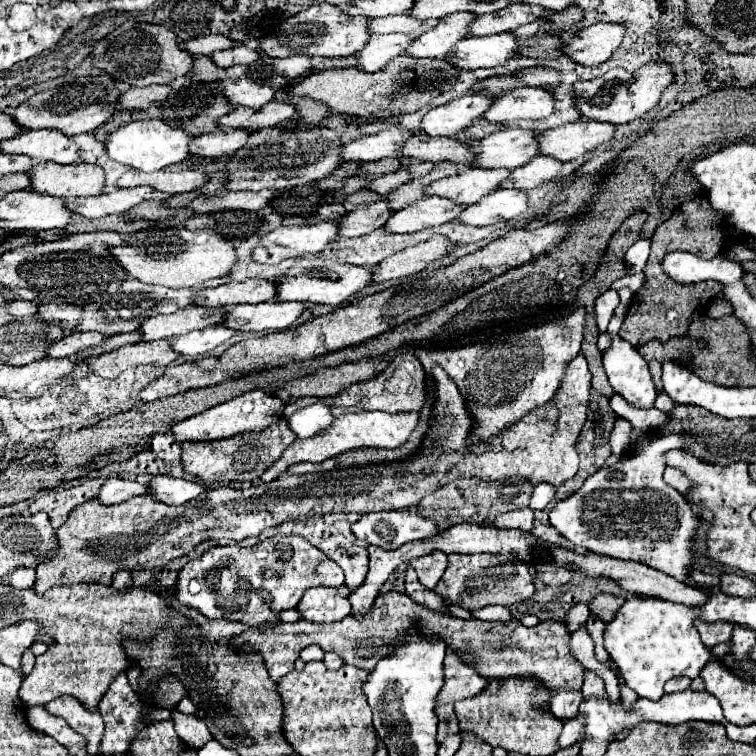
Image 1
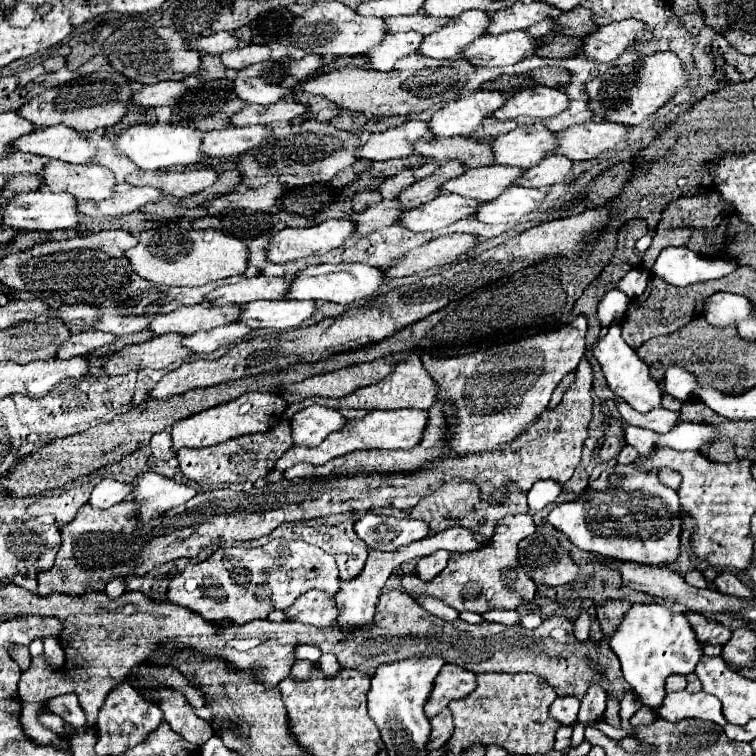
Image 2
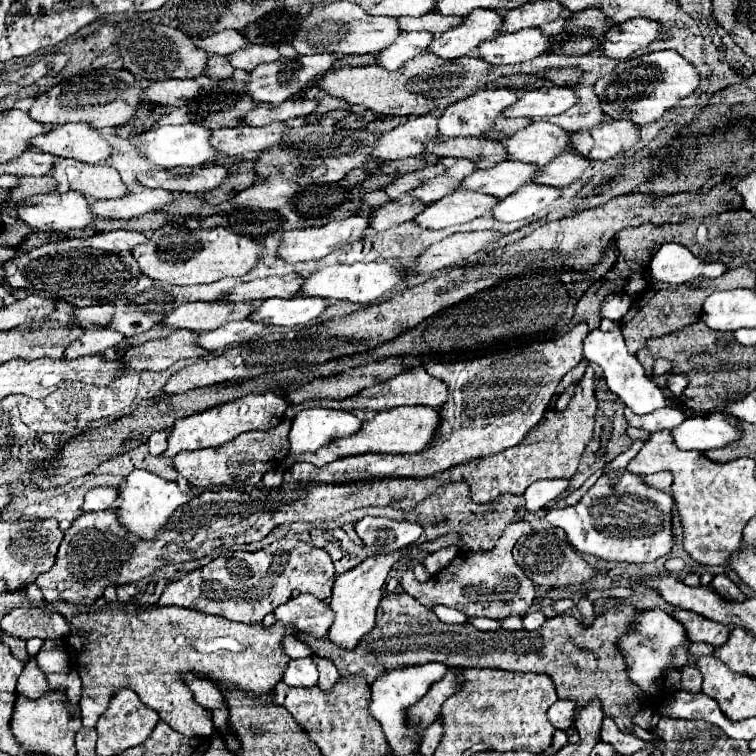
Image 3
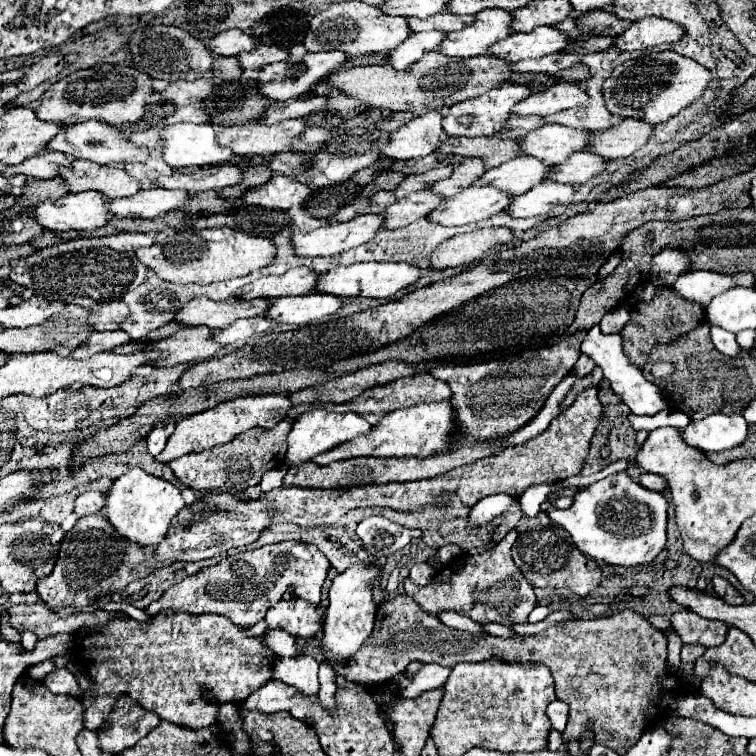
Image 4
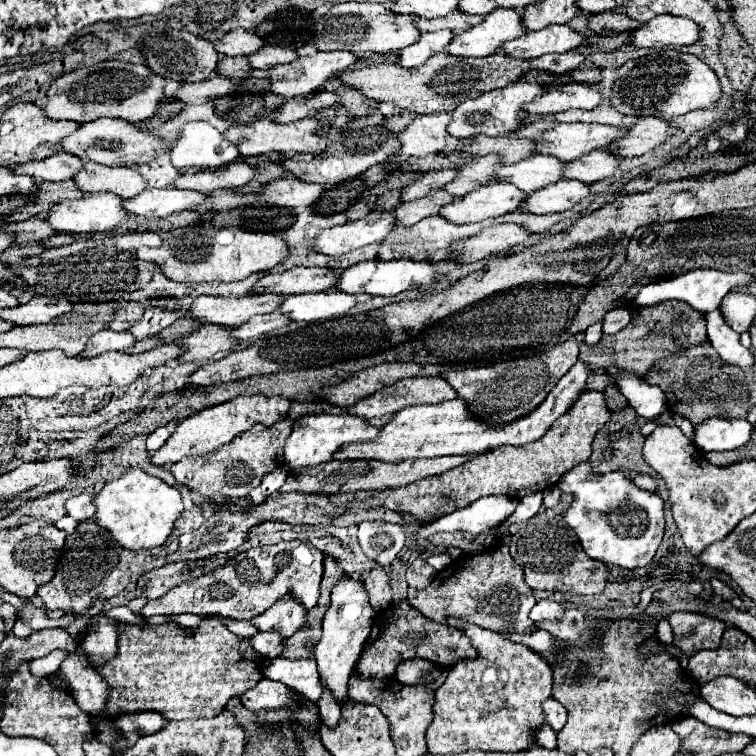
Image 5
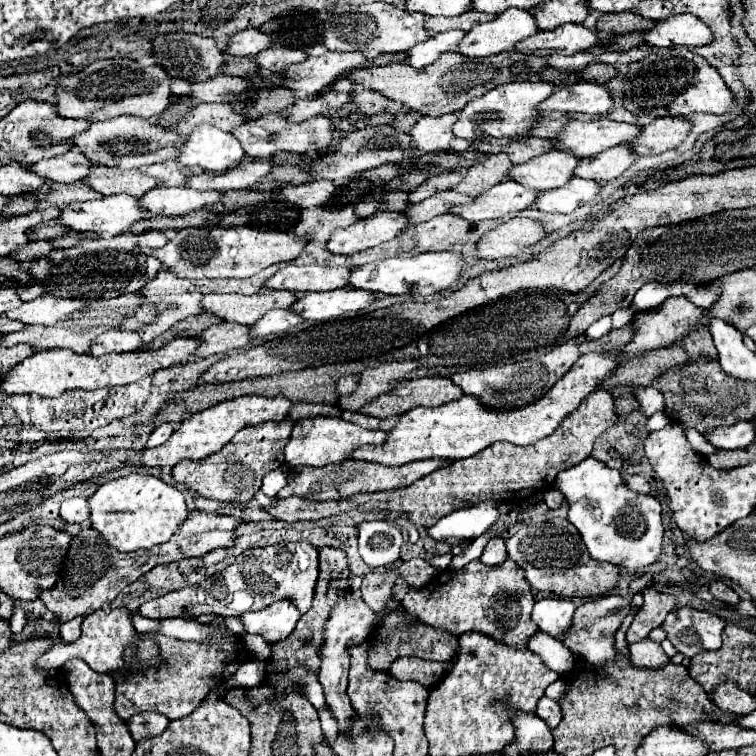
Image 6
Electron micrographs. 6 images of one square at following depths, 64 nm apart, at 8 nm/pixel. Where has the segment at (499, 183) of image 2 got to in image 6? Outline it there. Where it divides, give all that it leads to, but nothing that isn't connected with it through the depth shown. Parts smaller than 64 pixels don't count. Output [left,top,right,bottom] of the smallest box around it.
[510,150,582,190]

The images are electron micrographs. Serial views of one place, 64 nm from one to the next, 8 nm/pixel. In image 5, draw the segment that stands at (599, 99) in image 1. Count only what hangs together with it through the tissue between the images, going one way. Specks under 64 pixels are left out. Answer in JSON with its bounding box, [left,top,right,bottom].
[612,48,724,120]

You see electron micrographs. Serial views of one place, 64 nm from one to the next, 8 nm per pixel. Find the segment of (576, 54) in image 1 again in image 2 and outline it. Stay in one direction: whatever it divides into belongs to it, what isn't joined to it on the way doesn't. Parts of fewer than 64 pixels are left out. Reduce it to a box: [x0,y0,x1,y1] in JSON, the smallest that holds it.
[584,18,644,62]

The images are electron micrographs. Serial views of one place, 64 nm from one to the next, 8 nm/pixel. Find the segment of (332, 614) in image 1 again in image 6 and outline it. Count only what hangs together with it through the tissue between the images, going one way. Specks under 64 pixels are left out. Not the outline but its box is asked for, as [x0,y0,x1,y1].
[240,600,300,642]

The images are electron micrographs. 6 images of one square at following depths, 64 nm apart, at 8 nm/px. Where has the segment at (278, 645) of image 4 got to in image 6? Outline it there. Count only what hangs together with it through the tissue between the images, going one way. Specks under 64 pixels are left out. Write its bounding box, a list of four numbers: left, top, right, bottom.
[242,634,270,660]

